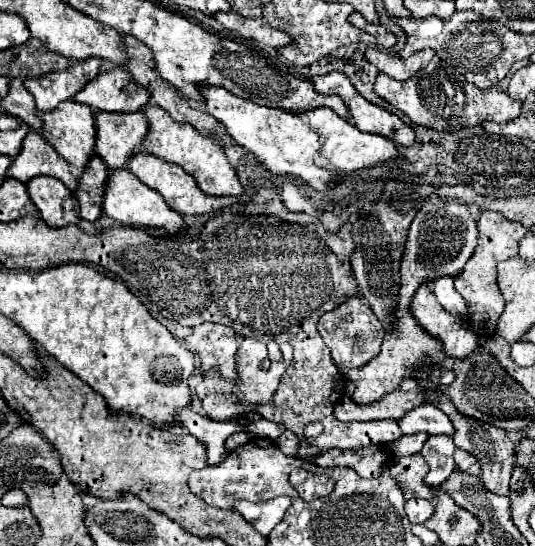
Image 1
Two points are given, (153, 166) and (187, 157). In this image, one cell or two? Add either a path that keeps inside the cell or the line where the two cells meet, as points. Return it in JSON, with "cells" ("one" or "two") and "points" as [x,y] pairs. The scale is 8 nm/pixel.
{"cells":"two","points":[[142,149],[156,155],[159,159],[183,167],[187,173],[190,173],[195,178],[197,185],[207,195],[217,197],[233,196],[240,200]]}

